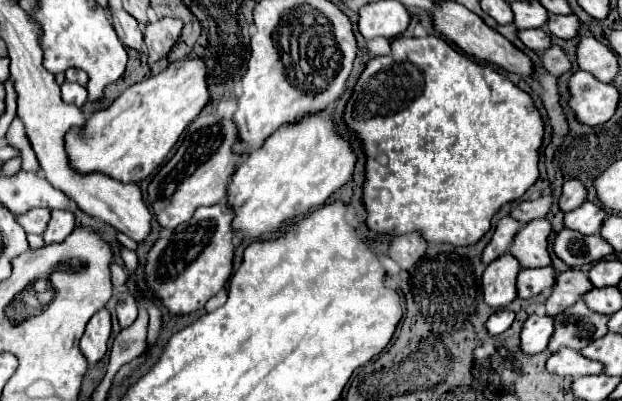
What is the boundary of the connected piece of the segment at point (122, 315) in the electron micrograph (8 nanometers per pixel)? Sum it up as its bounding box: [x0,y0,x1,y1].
[116,295,138,327]

